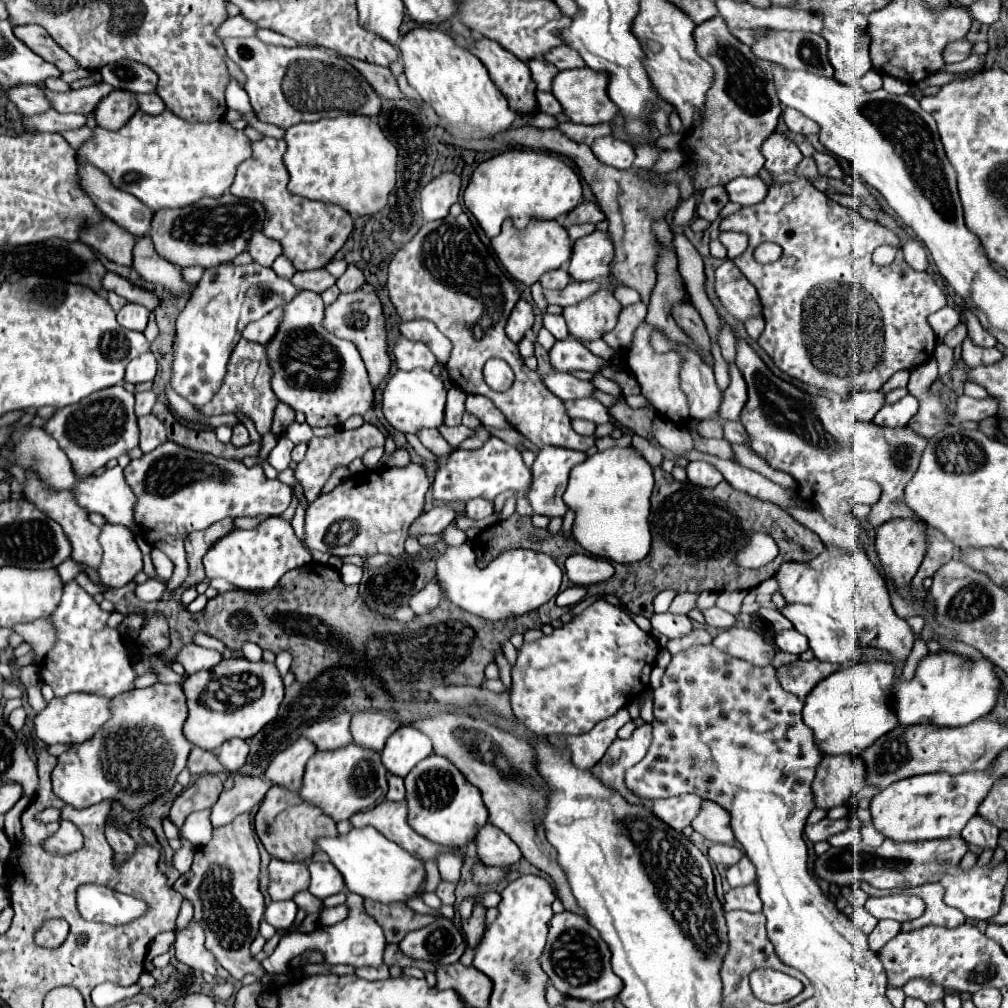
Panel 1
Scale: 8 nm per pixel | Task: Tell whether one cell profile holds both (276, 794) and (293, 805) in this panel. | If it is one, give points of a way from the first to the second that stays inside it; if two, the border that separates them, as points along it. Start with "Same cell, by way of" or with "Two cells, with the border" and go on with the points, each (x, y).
Same cell, by way of (291, 802)

